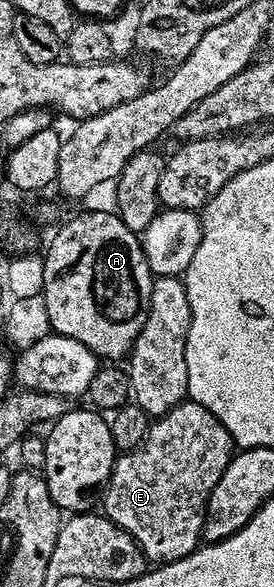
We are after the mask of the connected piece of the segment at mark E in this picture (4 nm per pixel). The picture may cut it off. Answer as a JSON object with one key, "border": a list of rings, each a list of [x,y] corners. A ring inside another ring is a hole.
{"border":[[[192,401],[179,403],[165,415],[150,422],[147,437],[134,451],[118,454],[113,460],[113,471],[103,488],[103,514],[140,545],[141,552],[150,564],[160,565],[179,561],[197,550],[202,542],[208,498],[234,454],[233,438],[229,436],[227,429],[223,429],[215,413],[207,413],[203,405]]]}

